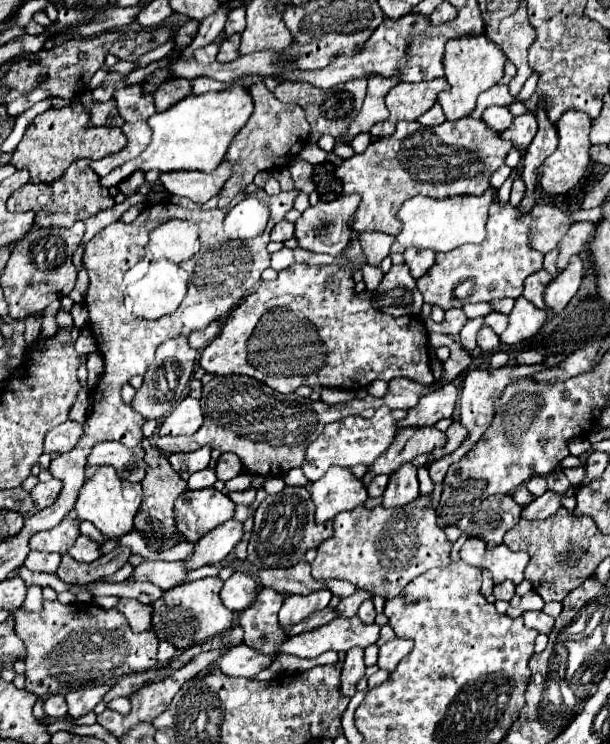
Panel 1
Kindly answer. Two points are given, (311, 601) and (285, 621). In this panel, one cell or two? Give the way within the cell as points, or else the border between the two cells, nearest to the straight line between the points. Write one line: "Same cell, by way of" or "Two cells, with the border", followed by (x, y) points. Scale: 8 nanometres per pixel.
Same cell, by way of (287, 614)

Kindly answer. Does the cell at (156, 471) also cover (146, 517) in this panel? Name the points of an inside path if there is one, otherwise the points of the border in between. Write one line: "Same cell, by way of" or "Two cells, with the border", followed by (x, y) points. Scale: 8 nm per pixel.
Same cell, by way of (153, 501), (145, 516)

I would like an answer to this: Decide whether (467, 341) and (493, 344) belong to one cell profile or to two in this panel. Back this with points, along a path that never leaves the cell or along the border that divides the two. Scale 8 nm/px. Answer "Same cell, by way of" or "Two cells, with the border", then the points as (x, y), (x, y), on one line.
Two cells, with the border (476, 346), (477, 333), (481, 330), (481, 327), (484, 324)

